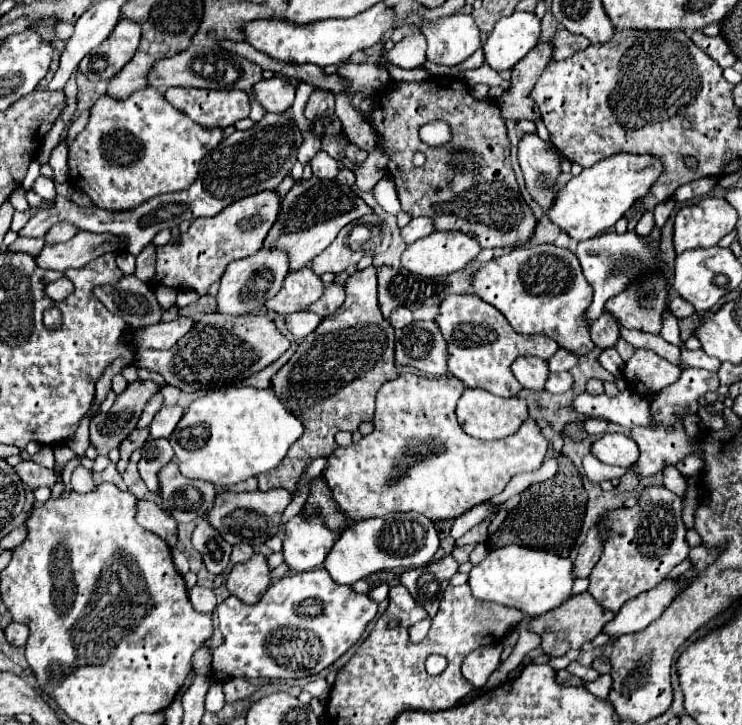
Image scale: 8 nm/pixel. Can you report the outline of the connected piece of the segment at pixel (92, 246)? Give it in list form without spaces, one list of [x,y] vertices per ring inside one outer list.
[[[77,231],[75,237],[71,237],[65,243],[45,243],[35,261],[39,263],[39,267],[53,271],[65,271],[71,267],[79,269],[103,253],[117,253],[117,249],[107,243],[109,237],[109,233]]]

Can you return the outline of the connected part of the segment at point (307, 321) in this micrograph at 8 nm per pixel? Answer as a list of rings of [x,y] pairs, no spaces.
[[[301,311],[301,313],[291,313],[285,317],[285,327],[289,333],[293,333],[297,339],[303,339],[305,335],[309,335],[311,331],[315,331],[315,327],[321,323],[319,315],[313,315],[311,311]]]

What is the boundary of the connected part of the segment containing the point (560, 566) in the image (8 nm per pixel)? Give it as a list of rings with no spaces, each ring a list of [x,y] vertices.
[[[507,545],[491,551],[469,573],[469,587],[475,599],[515,607],[527,617],[539,617],[565,603],[573,595],[573,583],[575,573],[571,559],[519,545]]]

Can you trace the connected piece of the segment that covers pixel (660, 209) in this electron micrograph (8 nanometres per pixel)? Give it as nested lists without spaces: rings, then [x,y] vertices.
[[[667,199],[667,201],[663,201],[663,203],[659,203],[659,205],[655,207],[653,215],[655,215],[655,227],[657,227],[657,229],[661,229],[661,227],[665,225],[665,221],[669,219],[669,215],[671,215],[673,209],[675,209],[675,201],[673,201],[673,199]]]

